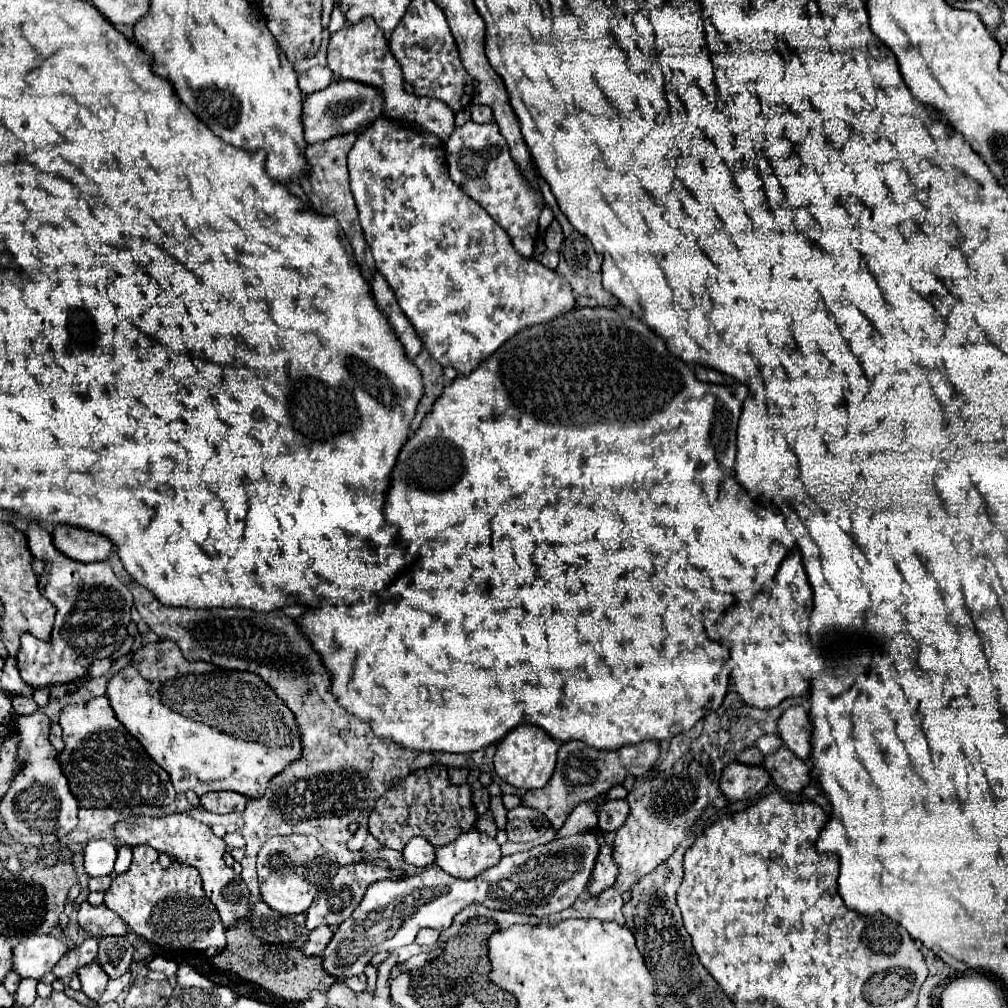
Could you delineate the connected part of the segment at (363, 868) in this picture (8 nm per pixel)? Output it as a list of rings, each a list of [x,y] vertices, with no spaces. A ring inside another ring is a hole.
[[[358,862],[358,864],[348,864],[348,866],[342,866],[336,874],[336,888],[322,888],[318,892],[318,896],[314,898],[312,906],[306,910],[306,928],[308,930],[314,930],[316,926],[320,924],[328,924],[328,926],[338,926],[342,924],[346,918],[350,918],[352,910],[360,904],[362,900],[362,894],[364,890],[376,882],[376,880],[396,880],[396,878],[402,878],[404,874],[400,870],[388,870],[388,868],[380,868],[376,864],[370,864],[370,862]]]

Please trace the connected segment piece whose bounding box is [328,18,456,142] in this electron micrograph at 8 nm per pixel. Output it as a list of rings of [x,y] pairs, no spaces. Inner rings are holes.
[[[370,18],[360,20],[358,24],[352,24],[344,30],[338,30],[336,34],[332,34],[330,48],[328,48],[328,68],[342,78],[380,86],[380,90],[384,94],[384,116],[386,118],[416,122],[424,130],[436,134],[442,142],[446,142],[456,128],[454,126],[454,112],[450,112],[450,108],[446,108],[446,104],[442,104],[440,100],[408,96],[404,92],[402,68],[400,68],[398,60],[394,60],[394,54],[390,52],[388,42],[384,38],[384,32]]]

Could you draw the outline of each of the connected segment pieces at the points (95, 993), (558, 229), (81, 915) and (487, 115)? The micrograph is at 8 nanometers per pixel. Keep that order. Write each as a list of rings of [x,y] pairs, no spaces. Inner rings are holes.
[[[92,962],[92,964],[86,964],[78,970],[78,976],[80,976],[80,982],[82,982],[82,992],[90,998],[90,1000],[98,1000],[108,984],[108,976],[106,972],[100,968],[98,962]]]
[[[554,218],[552,224],[548,226],[546,236],[544,236],[544,242],[546,242],[546,248],[548,248],[548,250],[552,250],[552,252],[560,250],[562,242],[564,242],[564,232],[562,232],[562,226],[560,226],[560,222],[558,222],[556,218]]]
[[[82,902],[78,910],[78,924],[96,938],[128,934],[124,920],[116,912],[110,912],[104,904],[92,906],[90,902]]]
[[[474,104],[472,106],[472,120],[474,122],[480,122],[480,124],[484,124],[484,122],[490,122],[494,118],[494,114],[492,114],[492,108],[490,106],[480,106],[480,104]]]

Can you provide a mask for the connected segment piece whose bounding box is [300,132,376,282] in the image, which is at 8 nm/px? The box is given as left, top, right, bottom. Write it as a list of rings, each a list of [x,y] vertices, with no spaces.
[[[350,132],[346,136],[334,136],[334,140],[326,140],[322,144],[310,144],[306,148],[306,158],[312,166],[312,172],[308,178],[300,180],[306,196],[312,200],[312,206],[318,214],[324,214],[324,216],[332,216],[334,220],[338,220],[338,224],[342,226],[342,230],[346,232],[346,238],[350,240],[352,248],[354,248],[354,256],[356,256],[356,262],[360,266],[360,272],[362,276],[372,282],[374,274],[376,274],[376,268],[374,268],[374,258],[366,246],[366,240],[364,240],[364,234],[362,234],[362,228],[360,228],[360,222],[358,222],[358,212],[356,212],[356,206],[354,206],[354,198],[352,198],[352,192],[350,192],[350,184],[348,184],[348,166],[346,166],[346,156],[352,148],[352,144],[356,142],[356,134]]]

